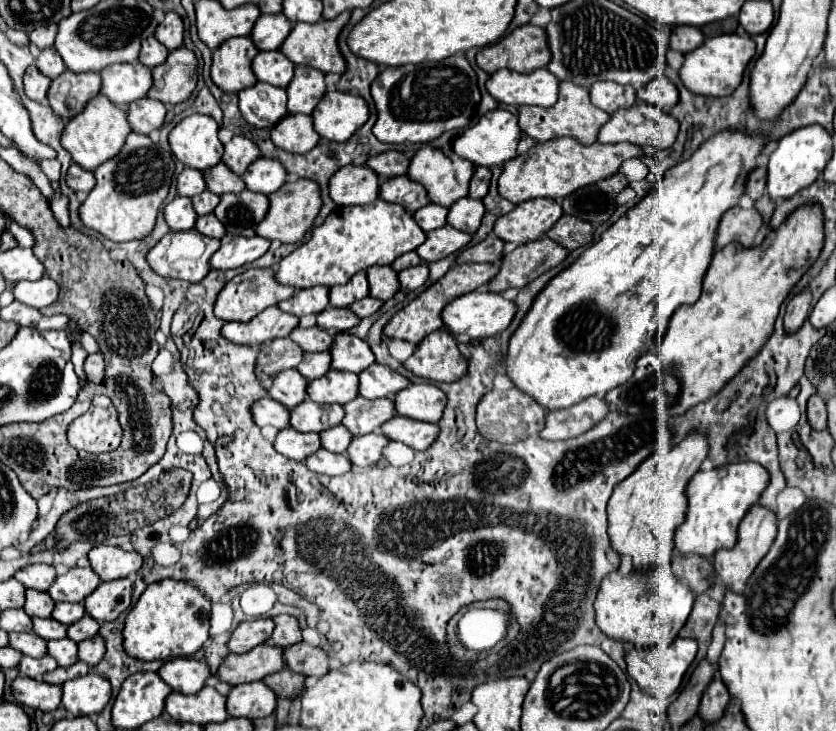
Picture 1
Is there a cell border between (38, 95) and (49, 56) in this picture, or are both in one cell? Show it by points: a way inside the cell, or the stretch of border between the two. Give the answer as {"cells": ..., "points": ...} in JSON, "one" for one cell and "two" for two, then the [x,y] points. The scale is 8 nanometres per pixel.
{"cells":"two","points":[[35,64],[35,66],[38,68],[38,71],[40,71],[42,75],[49,77],[51,80]]}

